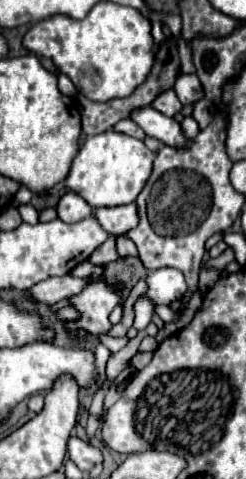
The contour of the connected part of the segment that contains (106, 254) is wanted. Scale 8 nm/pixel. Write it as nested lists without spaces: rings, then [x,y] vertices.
[[[111,236],[105,244],[101,244],[99,248],[95,248],[95,252],[89,256],[89,262],[99,266],[99,264],[107,264],[107,262],[115,262],[119,256],[115,252],[115,238]]]

